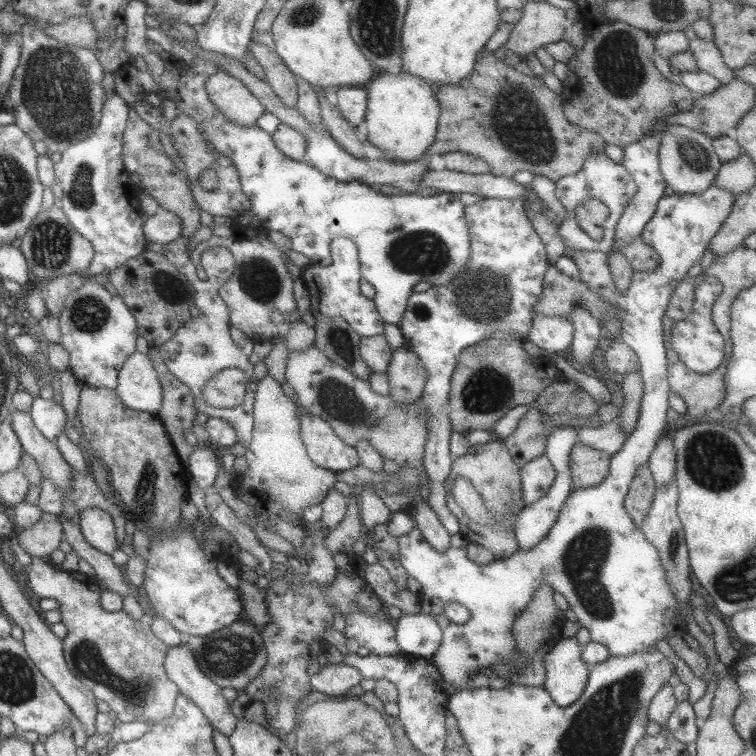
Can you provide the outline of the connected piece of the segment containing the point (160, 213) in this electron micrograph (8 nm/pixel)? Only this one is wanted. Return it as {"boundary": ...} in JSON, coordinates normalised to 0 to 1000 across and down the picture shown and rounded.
{"boundary":[[[210,275],[201,286],[189,288],[187,304],[192,320],[218,323],[237,313],[239,291],[229,280]]]}

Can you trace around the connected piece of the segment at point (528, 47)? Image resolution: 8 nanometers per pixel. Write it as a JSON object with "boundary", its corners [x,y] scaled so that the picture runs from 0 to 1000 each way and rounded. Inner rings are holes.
{"boundary":[[[700,1],[693,5],[689,24],[677,33],[665,63],[690,78],[694,73],[708,71],[713,62],[742,54],[745,40],[754,32],[742,11],[724,1]]]}

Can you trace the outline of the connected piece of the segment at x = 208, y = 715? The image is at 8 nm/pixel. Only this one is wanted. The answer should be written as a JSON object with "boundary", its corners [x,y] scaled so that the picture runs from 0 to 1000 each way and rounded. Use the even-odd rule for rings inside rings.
{"boundary":[[[245,849],[222,857],[217,869],[216,882],[224,899],[234,907],[235,917],[243,919],[261,937],[265,937],[271,950],[276,954],[276,958],[283,964],[287,964],[287,968],[292,968],[298,974],[303,974],[303,970],[308,968],[312,951],[303,938],[303,930],[294,921],[294,910],[271,896],[271,892],[263,885],[263,880],[261,880],[255,865],[245,854]]]}

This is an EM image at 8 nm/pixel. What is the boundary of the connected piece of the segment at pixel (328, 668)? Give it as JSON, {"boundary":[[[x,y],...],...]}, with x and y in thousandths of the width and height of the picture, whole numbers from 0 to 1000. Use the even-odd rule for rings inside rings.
{"boundary":[[[456,877],[433,878],[414,894],[407,894],[411,911],[433,919],[462,921],[462,910],[475,906],[476,888]]]}

